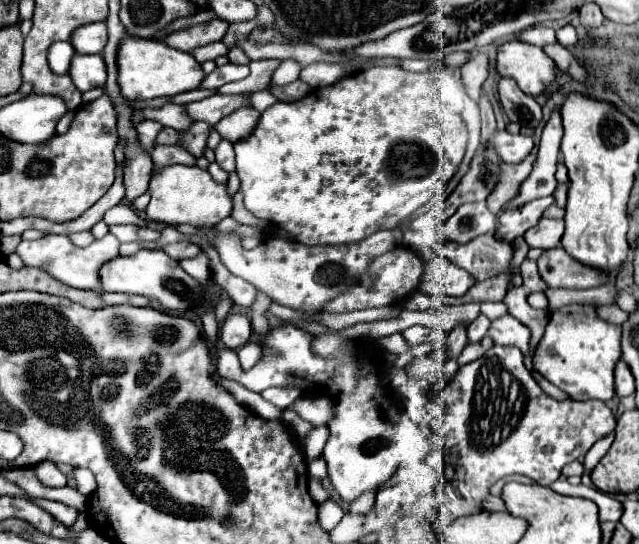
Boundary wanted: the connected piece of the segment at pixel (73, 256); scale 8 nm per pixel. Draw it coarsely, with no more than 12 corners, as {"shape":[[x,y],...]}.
{"shape":[[107,233],[89,247],[67,235],[21,241],[17,253],[77,289],[101,289],[99,269],[119,257]]}

